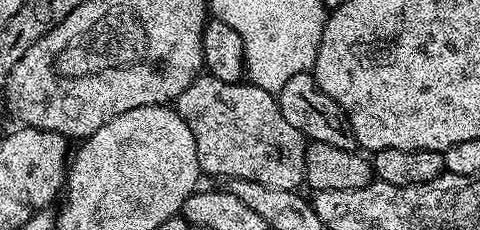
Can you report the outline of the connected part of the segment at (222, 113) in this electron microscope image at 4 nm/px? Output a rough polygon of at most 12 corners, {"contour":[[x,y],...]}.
{"contour":[[201,75],[174,108],[201,174],[305,184],[279,100]]}

